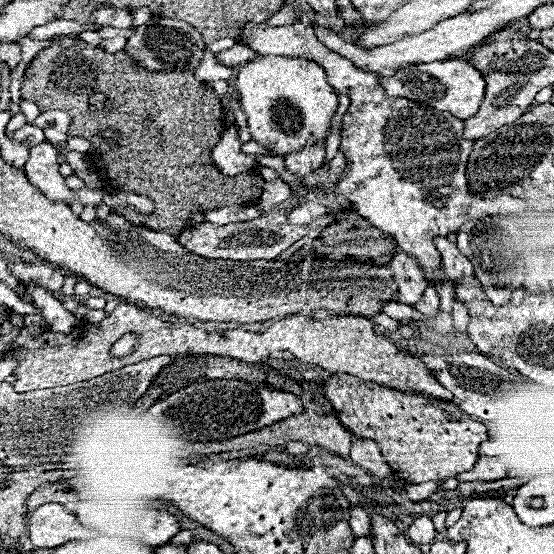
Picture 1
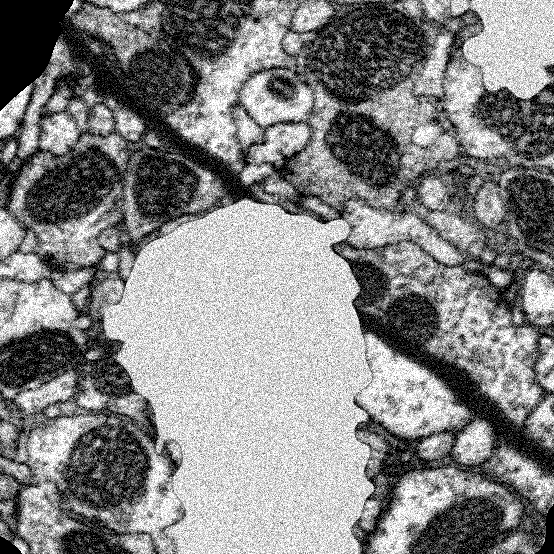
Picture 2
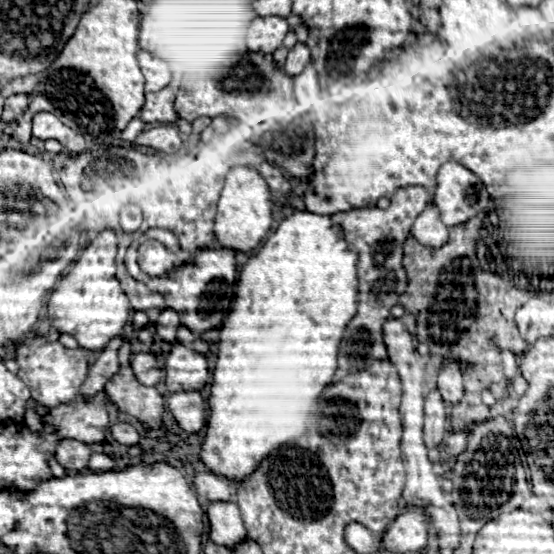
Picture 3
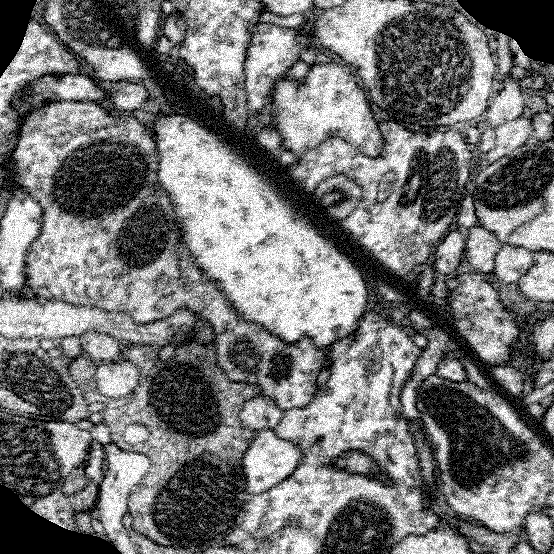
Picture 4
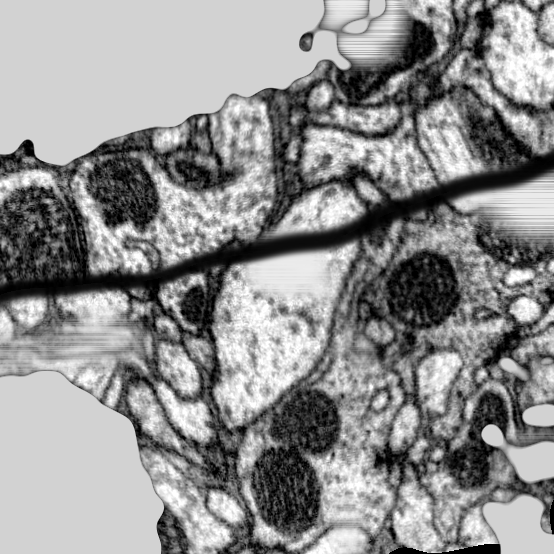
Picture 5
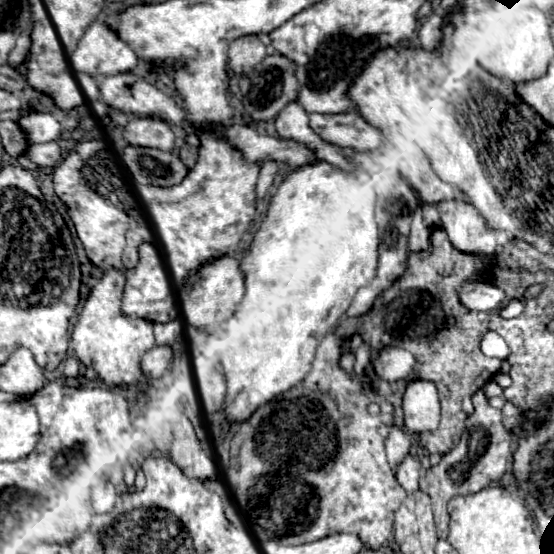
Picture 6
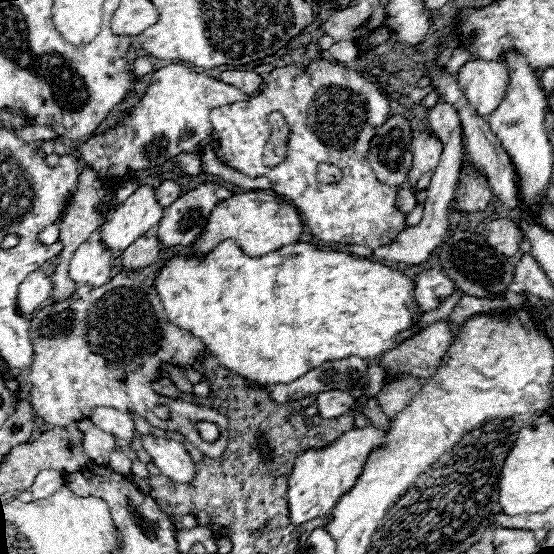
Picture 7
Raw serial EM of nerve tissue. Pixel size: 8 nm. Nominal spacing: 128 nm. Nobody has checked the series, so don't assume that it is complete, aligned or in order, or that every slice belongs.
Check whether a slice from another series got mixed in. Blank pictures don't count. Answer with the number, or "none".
1

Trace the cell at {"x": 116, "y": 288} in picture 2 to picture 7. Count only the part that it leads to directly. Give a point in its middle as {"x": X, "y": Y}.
{"x": 425, "y": 152}

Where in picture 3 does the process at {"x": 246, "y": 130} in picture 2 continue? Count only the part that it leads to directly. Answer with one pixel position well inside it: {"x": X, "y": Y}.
{"x": 296, "y": 510}

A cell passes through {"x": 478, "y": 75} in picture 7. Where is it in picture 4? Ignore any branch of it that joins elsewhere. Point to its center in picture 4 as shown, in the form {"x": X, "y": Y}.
{"x": 550, "y": 280}

